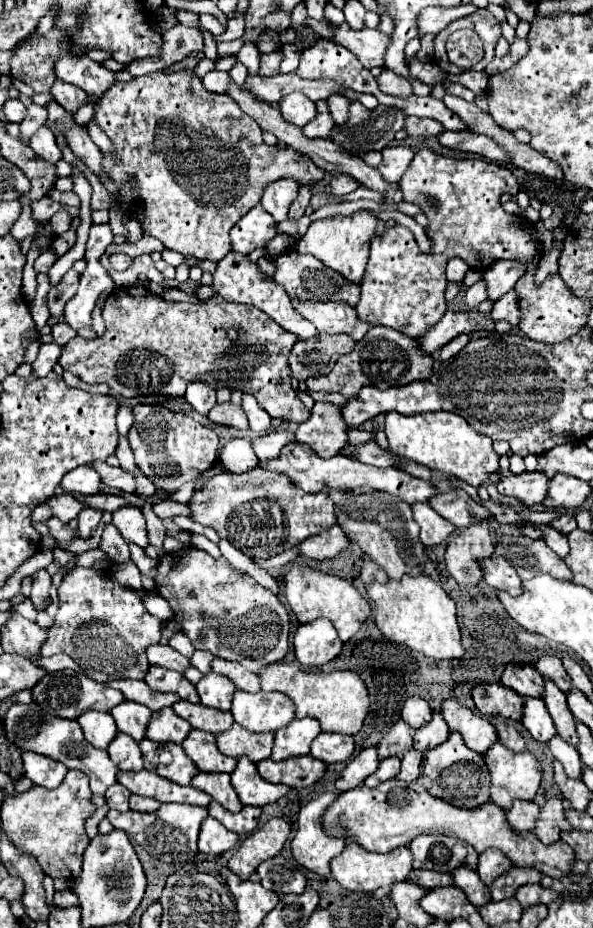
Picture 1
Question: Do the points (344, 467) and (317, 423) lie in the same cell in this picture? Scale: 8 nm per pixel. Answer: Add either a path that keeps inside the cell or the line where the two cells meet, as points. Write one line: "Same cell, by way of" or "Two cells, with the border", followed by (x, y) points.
Two cells, with the border (295, 440), (307, 445), (316, 455), (323, 458), (335, 457), (341, 454)

